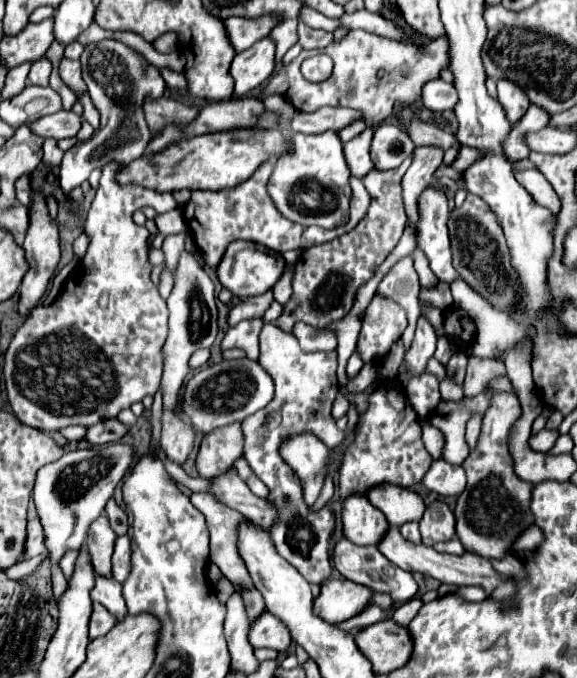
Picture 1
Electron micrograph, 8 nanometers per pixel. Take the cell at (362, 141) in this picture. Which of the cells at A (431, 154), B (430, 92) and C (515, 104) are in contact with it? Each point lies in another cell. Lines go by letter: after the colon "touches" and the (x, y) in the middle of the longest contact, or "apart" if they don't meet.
A: apart
B: apart
C: apart

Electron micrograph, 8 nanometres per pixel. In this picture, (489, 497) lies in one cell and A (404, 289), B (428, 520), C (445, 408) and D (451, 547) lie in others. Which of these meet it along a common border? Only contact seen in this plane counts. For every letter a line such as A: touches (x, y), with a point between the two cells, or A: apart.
A: apart
B: touches (454, 519)
C: touches (488, 403)
D: touches (461, 542)

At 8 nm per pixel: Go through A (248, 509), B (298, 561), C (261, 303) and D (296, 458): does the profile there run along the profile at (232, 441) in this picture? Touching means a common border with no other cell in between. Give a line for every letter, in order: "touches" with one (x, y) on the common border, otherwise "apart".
A: touches (222, 473)
B: touches (242, 437)
C: apart
D: apart

